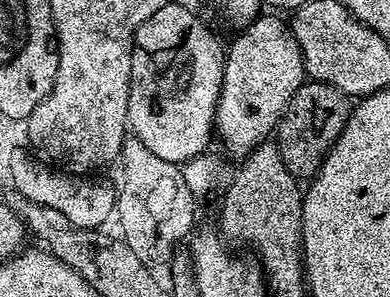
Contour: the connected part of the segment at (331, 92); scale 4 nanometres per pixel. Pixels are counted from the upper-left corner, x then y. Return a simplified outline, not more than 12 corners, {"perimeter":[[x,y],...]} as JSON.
{"perimeter":[[307,79],[278,122],[295,180],[318,173],[350,117],[351,97]]}

